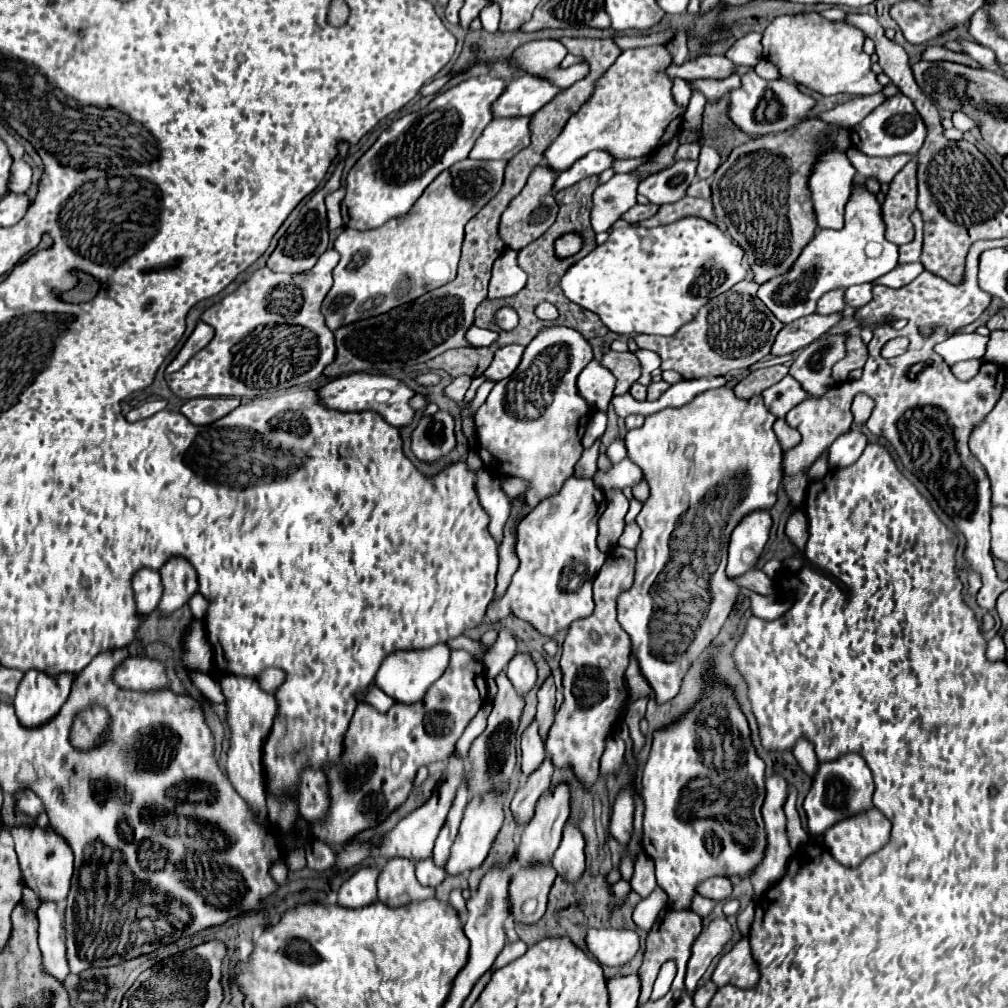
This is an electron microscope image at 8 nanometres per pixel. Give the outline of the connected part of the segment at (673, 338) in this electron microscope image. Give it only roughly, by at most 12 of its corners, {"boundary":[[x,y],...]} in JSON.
{"boundary":[[752,279],[710,299],[676,335],[636,335],[684,381],[770,353],[784,327]]}

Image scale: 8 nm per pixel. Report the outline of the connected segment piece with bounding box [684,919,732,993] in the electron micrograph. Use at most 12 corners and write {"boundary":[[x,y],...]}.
{"boundary":[[726,919],[710,921],[692,945],[686,981],[696,991],[710,961],[732,939]]}

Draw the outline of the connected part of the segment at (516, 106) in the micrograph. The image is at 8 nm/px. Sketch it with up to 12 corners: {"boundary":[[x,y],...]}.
{"boundary":[[514,75],[492,117],[530,117],[560,87]]}

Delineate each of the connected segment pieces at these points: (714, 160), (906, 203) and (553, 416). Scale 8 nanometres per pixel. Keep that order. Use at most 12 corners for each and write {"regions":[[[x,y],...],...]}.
{"regions":[[[702,145],[698,177],[708,179],[720,165],[716,149]],[[916,161],[892,179],[882,205],[886,237],[914,239]],[[544,327],[476,411],[512,501],[496,599],[518,569],[512,521],[556,495],[582,457],[592,361],[570,327]]]}

